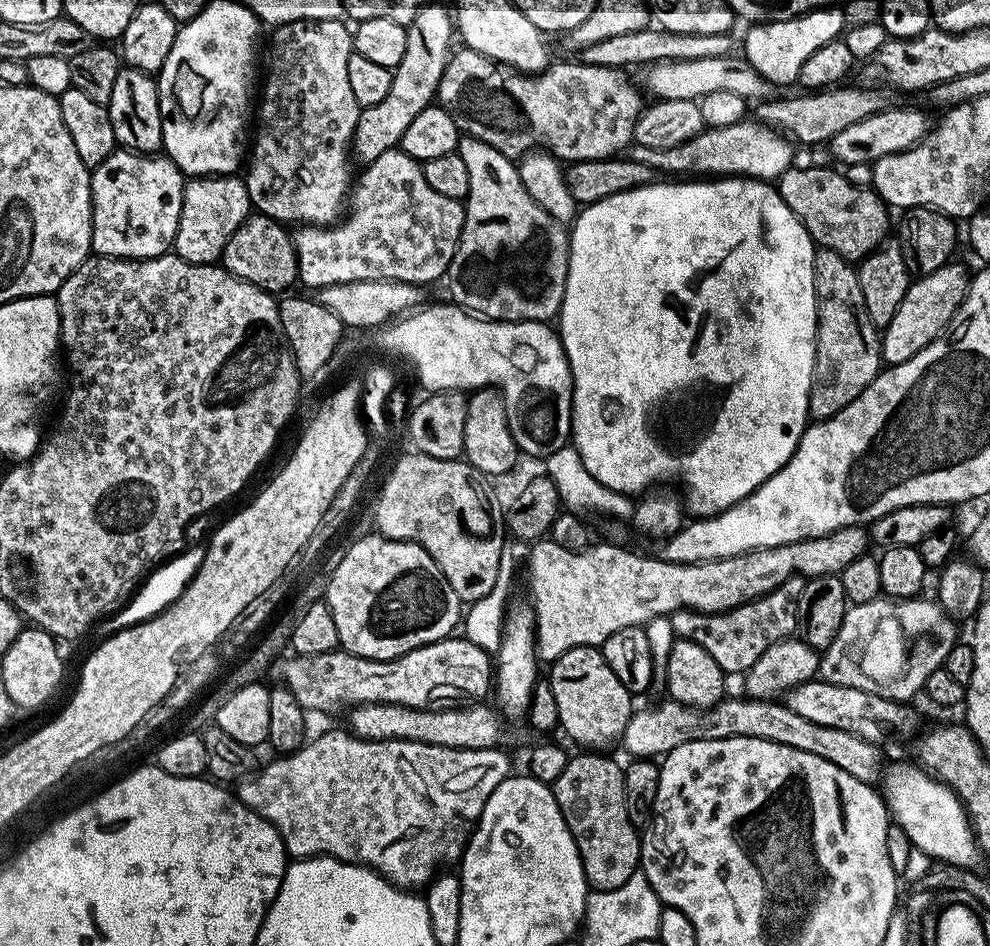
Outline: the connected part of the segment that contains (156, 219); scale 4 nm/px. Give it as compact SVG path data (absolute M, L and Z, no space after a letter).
M114 150L101 162L91 169L92 174L92 252L98 256L118 256L126 260L149 260L155 256L165 255L176 243L178 218L182 210L182 194L186 177L178 165L166 154L144 155L143 152Z

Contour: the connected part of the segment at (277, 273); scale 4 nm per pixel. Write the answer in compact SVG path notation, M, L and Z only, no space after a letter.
M259 214L249 215L244 224L234 230L230 242L226 242L224 247L222 267L230 274L273 294L287 293L291 289L288 287L292 283L295 285L300 275L296 245L289 229L269 216Z

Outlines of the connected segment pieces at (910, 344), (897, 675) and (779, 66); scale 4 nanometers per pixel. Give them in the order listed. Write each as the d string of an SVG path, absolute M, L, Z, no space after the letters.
M949 262L934 270L934 274L926 274L913 279L906 290L906 298L902 298L902 306L894 313L894 318L882 329L880 337L880 355L885 365L901 364L909 360L918 350L922 350L936 336L943 332L952 320L952 315L964 301L968 293L970 272L957 262Z
M881 598L874 602L851 605L844 613L842 626L838 626L838 634L834 634L830 646L823 649L820 656L819 679L834 686L854 686L854 690L866 690L887 700L912 702L916 695L919 697L926 678L930 678L934 670L943 668L946 654L950 654L952 647L958 643L957 621L946 615L935 599L924 599Z
M840 6L814 8L810 12L801 12L789 20L769 19L767 22L756 22L744 36L742 55L745 60L762 74L773 86L780 84L795 85L800 79L802 65L814 50L826 46L826 42L841 39L845 31L844 9Z

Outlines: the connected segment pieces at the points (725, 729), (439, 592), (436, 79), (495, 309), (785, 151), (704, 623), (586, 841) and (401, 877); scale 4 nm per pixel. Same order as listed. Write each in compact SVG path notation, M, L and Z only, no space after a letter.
M668 698L665 699L665 704L660 704L657 708L644 708L641 712L640 709L633 711L622 737L622 745L624 744L625 750L632 758L663 758L686 742L706 742L707 740L742 738L743 736L766 738L766 742L778 742L782 746L794 746L794 750L806 750L806 754L818 754L818 758L826 758L826 762L834 762L834 766L846 770L846 774L854 774L854 778L867 784L875 785L881 779L880 752L876 749L879 747L873 741L846 730L834 730L834 726L818 726L818 722L810 722L810 718L802 718L802 714L798 714L784 702L741 699L725 698L712 708L691 708Z
M371 534L347 545L345 557L329 578L326 603L339 647L371 660L393 660L415 648L447 640L462 620L462 602L442 574L438 562L420 544Z
M424 3L406 27L406 54L402 54L402 62L398 62L393 71L390 91L386 98L382 98L382 102L360 110L356 133L352 135L350 145L351 155L357 165L372 164L374 158L399 145L410 122L414 122L415 116L422 114L422 110L426 110L436 100L436 91L448 65L448 57L454 51L454 16L442 5Z
M461 135L458 149L469 174L464 225L454 258L446 273L448 292L453 301L472 314L490 320L551 321L559 313L564 301L568 277L568 250L570 232L553 216L546 214L522 186L519 167L513 157L494 150L486 142L473 136Z
M741 121L734 126L705 127L694 138L669 148L647 148L633 143L626 156L634 162L652 166L661 174L673 172L673 177L684 178L691 174L696 178L755 178L765 182L779 181L785 170L793 167L793 145L783 135L769 130L759 122Z
M792 576L765 596L747 600L742 606L732 608L728 612L673 612L672 625L679 639L698 642L698 646L702 646L702 650L706 650L706 654L710 654L710 658L718 662L725 674L744 674L770 646L774 646L780 640L789 639L797 631L796 611L804 582L805 577Z
M580 754L569 759L566 770L551 785L558 806L566 818L566 826L580 851L584 873L589 885L597 892L614 890L626 882L640 868L640 842L637 825L628 816L628 803L624 797L624 768L616 765L608 754Z
M343 731L324 732L321 736L316 737L313 735L299 751L277 757L278 760L264 768L262 766L250 777L241 779L236 786L238 788L236 795L244 805L252 808L264 819L268 819L279 830L285 853L289 857L297 860L312 859L313 856L332 856L336 860L346 861L347 864L363 864L364 867L371 868L373 872L380 873L398 888L423 889L428 881L437 875L438 869L441 867L441 865L439 866L439 852L444 856L453 856L453 858L459 857L463 853L466 832L463 832L460 827L463 826L464 820L475 822L480 819L482 810L486 806L486 798L490 798L490 794L494 794L496 787L513 771L507 754L500 748L470 750L469 748L447 748L413 740L363 740L361 736L357 736L351 731Z

